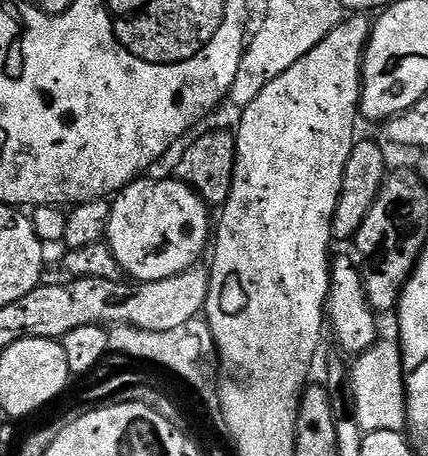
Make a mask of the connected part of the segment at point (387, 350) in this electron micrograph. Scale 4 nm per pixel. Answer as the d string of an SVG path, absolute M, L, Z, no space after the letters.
M379 340L367 352L356 355L357 362L348 371L351 383L351 413L365 434L371 432L401 432L407 426L405 403L405 373L398 343Z

